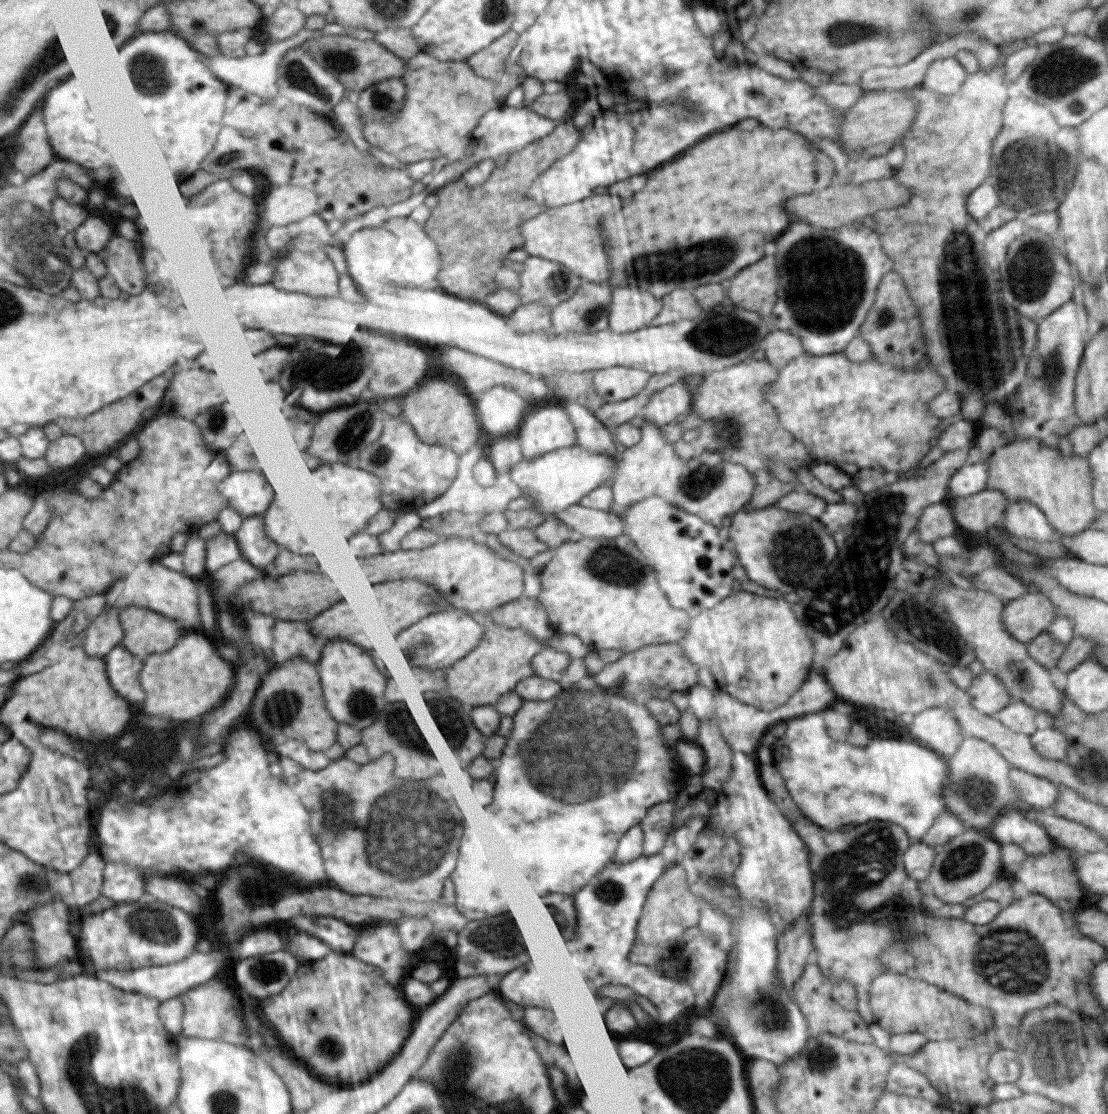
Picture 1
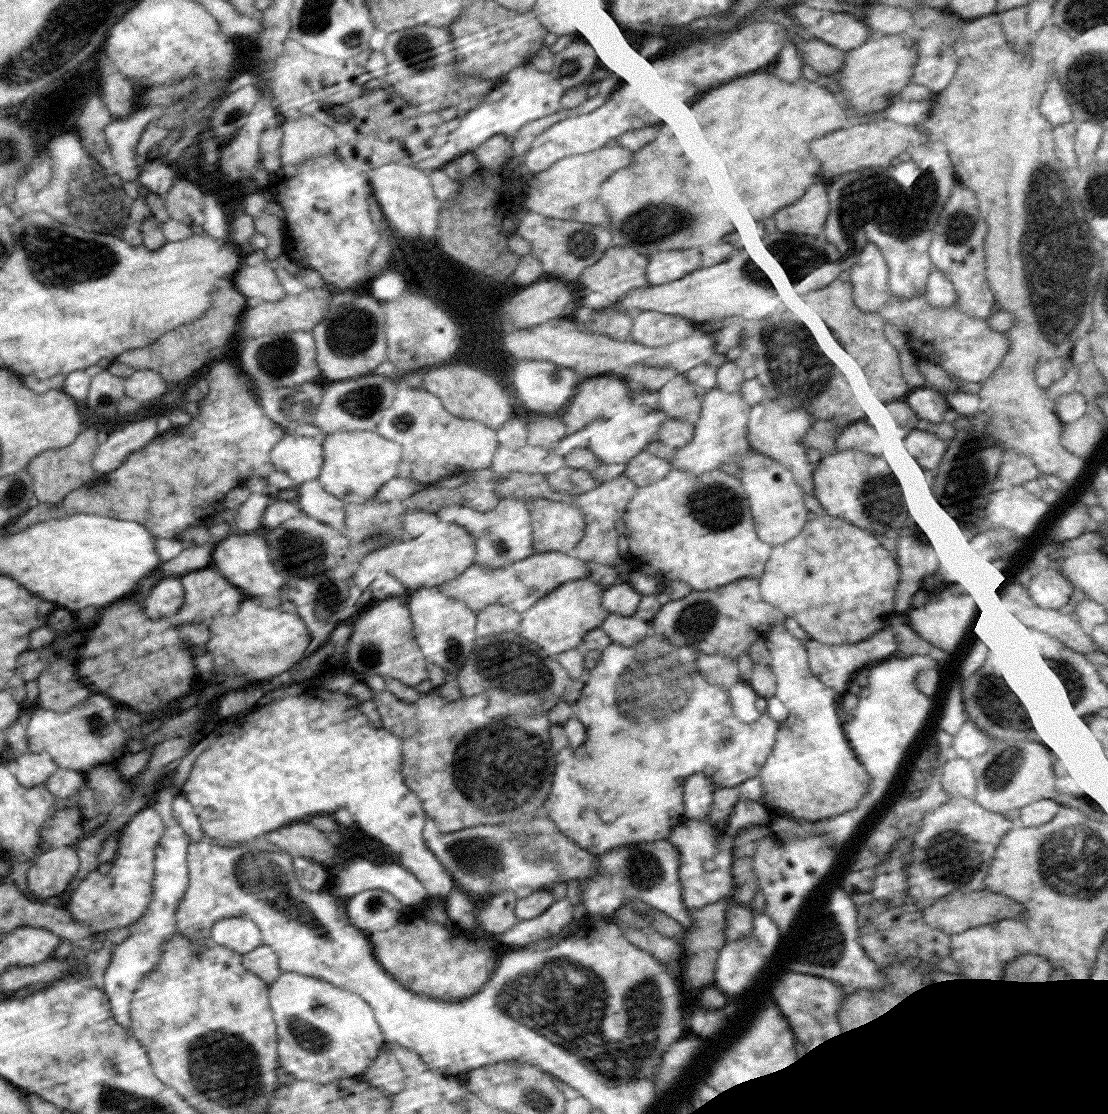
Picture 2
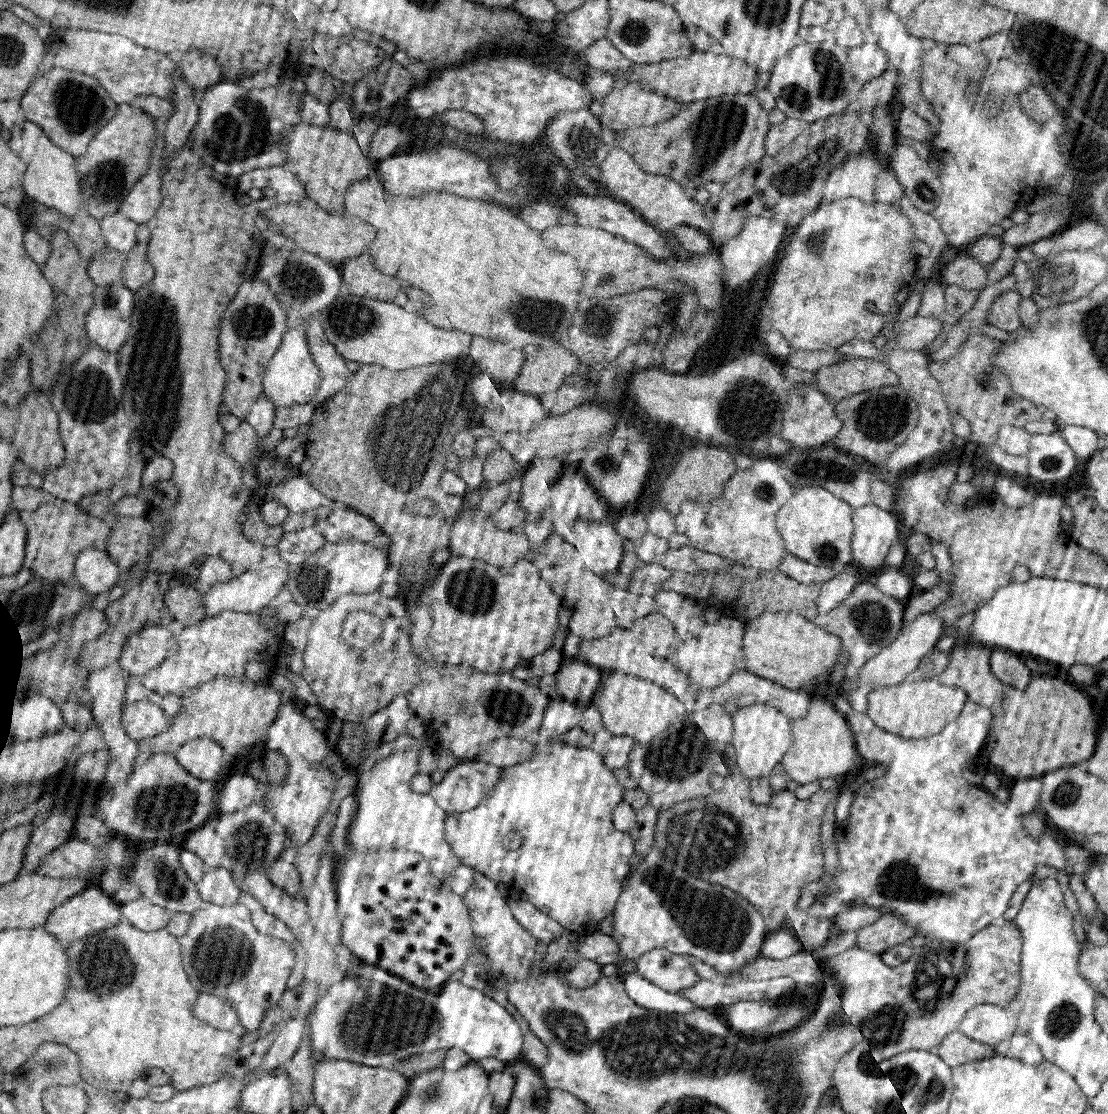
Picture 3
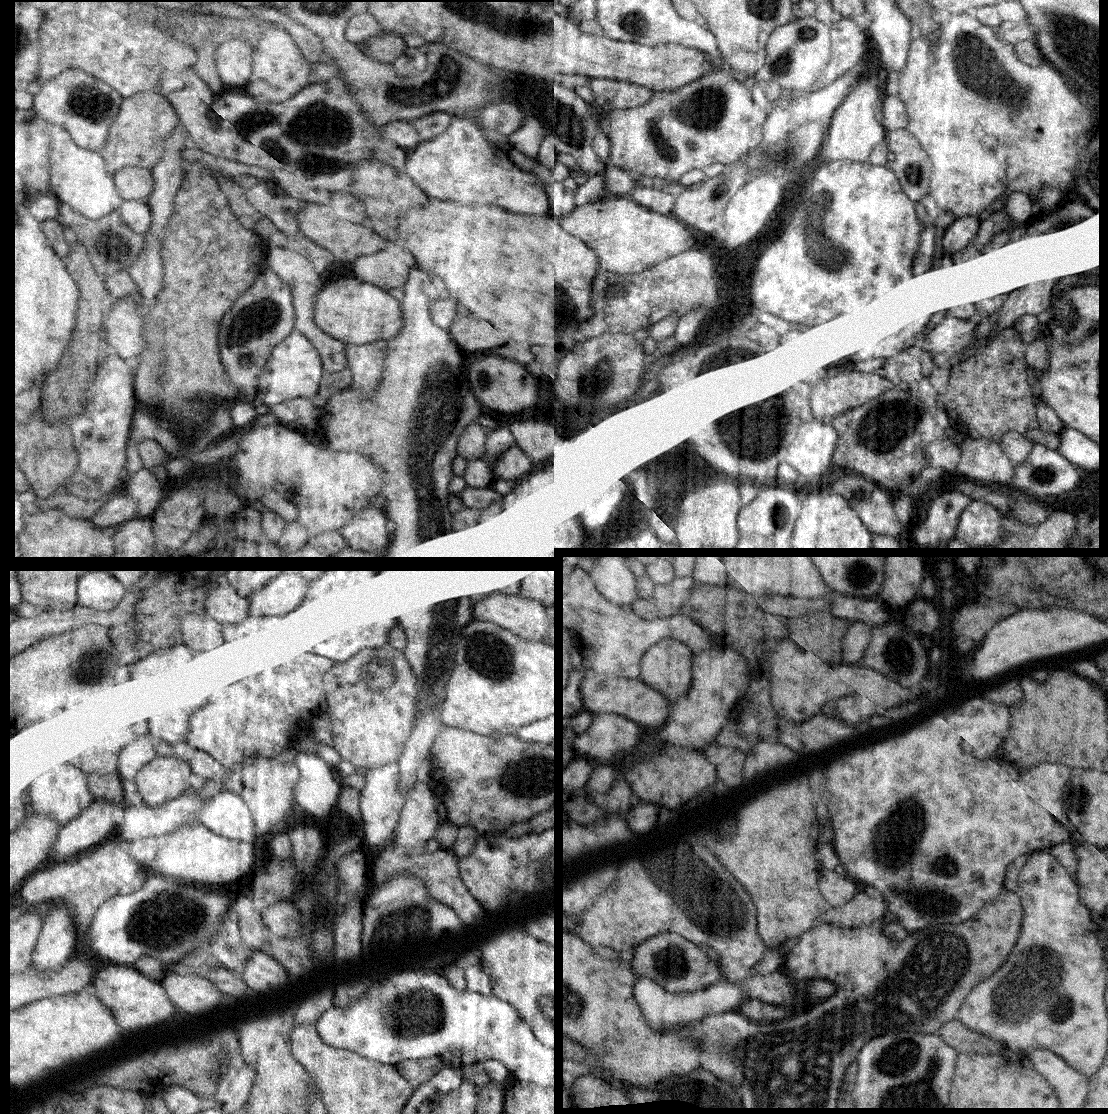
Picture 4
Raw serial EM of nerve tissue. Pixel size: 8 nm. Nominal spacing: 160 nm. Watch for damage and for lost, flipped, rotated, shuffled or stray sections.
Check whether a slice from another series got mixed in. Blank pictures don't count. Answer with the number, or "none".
none

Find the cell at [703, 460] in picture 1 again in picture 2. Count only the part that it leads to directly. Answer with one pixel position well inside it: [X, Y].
[774, 429]

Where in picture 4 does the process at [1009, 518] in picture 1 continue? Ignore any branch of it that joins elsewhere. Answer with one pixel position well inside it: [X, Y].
[97, 590]

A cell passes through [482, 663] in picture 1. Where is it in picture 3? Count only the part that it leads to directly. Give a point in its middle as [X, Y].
[630, 706]

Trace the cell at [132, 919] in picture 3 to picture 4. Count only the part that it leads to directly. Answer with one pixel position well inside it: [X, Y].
[191, 996]

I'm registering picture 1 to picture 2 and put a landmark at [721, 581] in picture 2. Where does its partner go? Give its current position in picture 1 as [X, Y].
[645, 654]

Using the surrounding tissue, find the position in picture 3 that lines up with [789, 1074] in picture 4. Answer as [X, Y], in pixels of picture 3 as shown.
[784, 1077]

